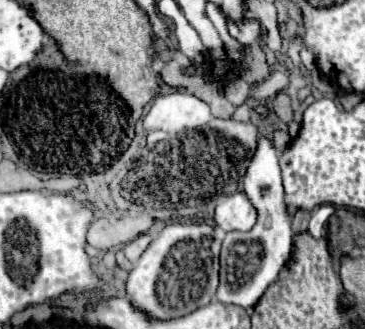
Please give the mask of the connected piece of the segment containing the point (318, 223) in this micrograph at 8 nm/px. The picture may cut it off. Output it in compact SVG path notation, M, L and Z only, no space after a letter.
M322 204L321 208L313 210L311 224L309 224L309 232L313 234L313 238L323 238L325 236L326 233L323 228L329 217L335 212L335 209L335 206L330 204Z

